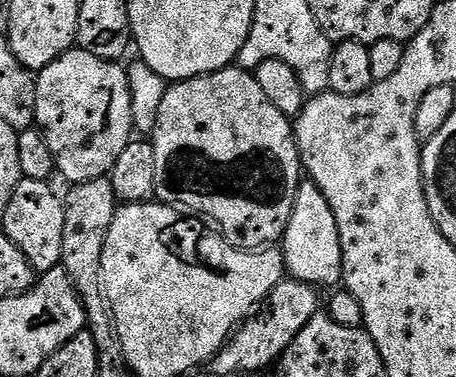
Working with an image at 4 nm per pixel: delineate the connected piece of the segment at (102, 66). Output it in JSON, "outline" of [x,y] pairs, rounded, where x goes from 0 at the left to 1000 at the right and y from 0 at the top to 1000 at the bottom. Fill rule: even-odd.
{"outline":[[[160,130],[101,172],[79,199],[79,337],[101,363],[110,406],[118,406],[129,472],[151,475],[151,488],[230,472],[250,448],[250,427],[259,427],[268,395],[276,395],[276,385],[292,377],[281,194],[263,175],[261,164]]]}

